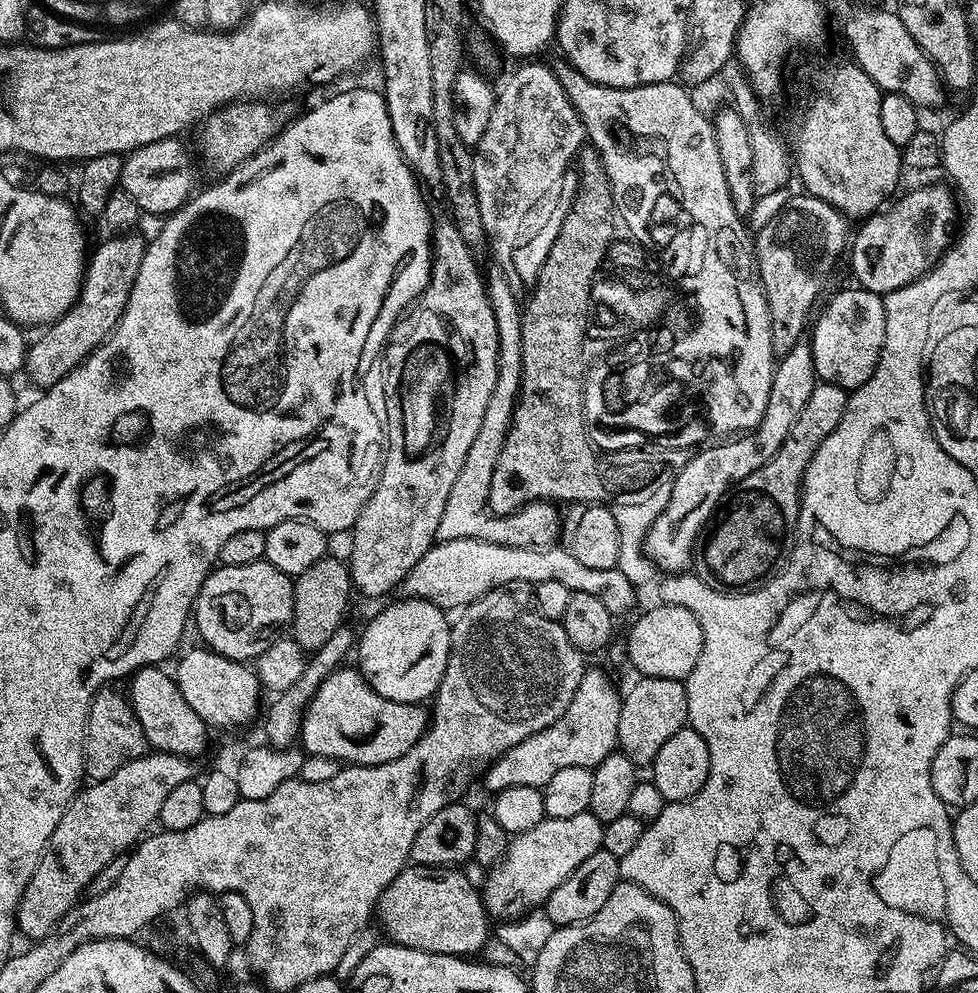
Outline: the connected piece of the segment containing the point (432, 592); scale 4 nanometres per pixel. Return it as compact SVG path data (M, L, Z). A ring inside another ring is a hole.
M473 536L466 538L454 538L453 540L442 540L432 545L422 558L406 574L402 585L402 592L405 597L415 598L417 600L428 600L431 604L436 604L445 610L463 609L465 606L474 603L478 598L482 598L487 592L494 588L503 588L505 586L535 586L542 582L562 582L571 592L581 592L582 594L594 594L606 610L614 614L628 612L632 608L632 603L636 600L637 585L632 584L629 578L623 574L620 567L607 568L606 570L594 570L594 566L582 566L578 558L567 547L559 548L559 543L535 544L534 546L506 546L505 544L495 544L479 540Z

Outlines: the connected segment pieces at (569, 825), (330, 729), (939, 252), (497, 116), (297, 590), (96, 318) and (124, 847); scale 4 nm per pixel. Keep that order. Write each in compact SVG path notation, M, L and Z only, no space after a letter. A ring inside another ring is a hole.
M590 811L574 814L574 818L557 820L545 818L542 822L538 822L538 826L534 826L534 830L515 833L508 841L504 857L487 869L486 879L482 885L485 908L493 917L501 916L500 920L504 922L539 909L548 895L558 886L562 886L562 882L566 882L566 878L570 878L570 874L574 874L574 870L578 870L578 866L582 866L582 862L586 862L590 854L601 851L603 833L604 825L598 818L594 818L594 814Z
M341 666L325 677L305 708L298 744L309 756L325 756L348 766L385 764L409 752L429 723L427 707L390 702L375 692L355 667Z
M924 184L906 193L893 208L885 207L867 217L857 232L855 229L850 252L852 248L852 272L859 287L881 294L893 292L922 278L943 256L958 228L958 200L944 184Z
M536 62L521 63L524 65L504 85L499 85L486 134L482 134L472 153L474 190L478 190L478 210L482 210L482 226L487 245L490 247L490 256L492 252L493 258L496 259L493 260L495 265L503 270L510 290L518 298L525 295L526 285L514 270L511 255L514 254L515 244L521 238L519 226L522 218L525 217L526 210L561 177L562 172L570 168L580 149L586 144L582 118L574 110L566 90L562 90L551 67L547 63L532 63Z
M335 555L322 557L310 570L294 580L294 610L290 625L290 636L298 642L305 653L311 654L329 641L334 630L346 624L344 615L348 612L348 595L353 595L352 573L349 565L335 560Z
M136 235L110 236L101 239L96 249L91 249L76 305L65 316L47 325L41 331L44 333L27 345L26 373L34 383L41 384L41 389L46 390L66 378L120 323L146 247L145 237Z
M152 750L126 762L105 780L81 787L58 818L58 826L54 826L26 890L22 890L16 911L19 935L29 936L32 942L49 936L61 918L80 903L92 879L116 855L127 853L159 821L166 794L197 775L192 764L187 756Z

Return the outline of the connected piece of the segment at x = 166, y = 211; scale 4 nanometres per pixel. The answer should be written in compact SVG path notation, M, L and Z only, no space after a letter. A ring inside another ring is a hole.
M173 138L150 142L123 157L124 169L120 175L119 187L138 202L141 213L167 217L193 195L197 187L196 164L182 141L183 139Z

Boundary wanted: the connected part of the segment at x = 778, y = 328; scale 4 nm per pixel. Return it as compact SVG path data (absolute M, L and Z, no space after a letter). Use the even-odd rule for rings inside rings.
M796 194L776 217L755 233L756 269L760 271L760 281L770 306L773 352L789 352L799 340L805 339L813 315L812 306L824 286L824 279L836 262L835 256L843 248L845 251L850 236L848 224L845 216L834 206L822 202L822 198Z

